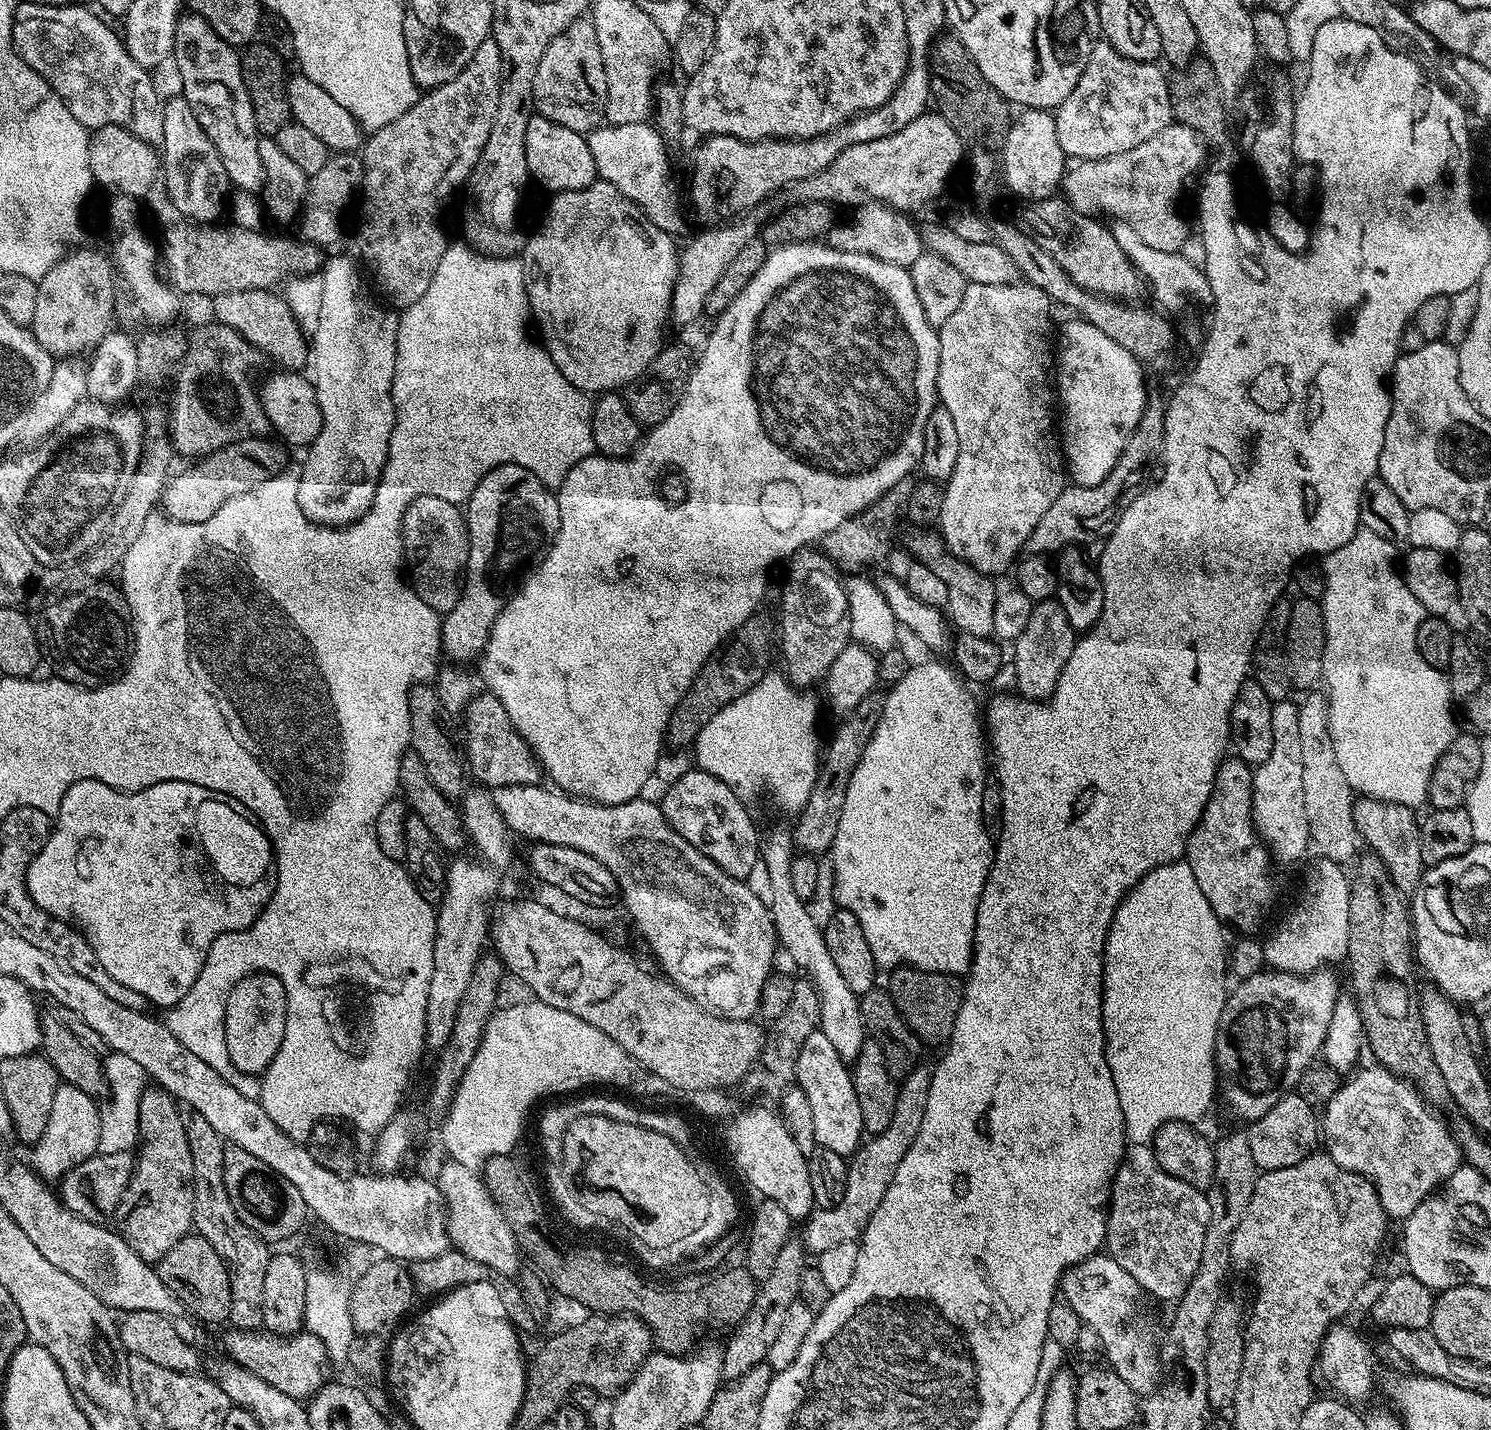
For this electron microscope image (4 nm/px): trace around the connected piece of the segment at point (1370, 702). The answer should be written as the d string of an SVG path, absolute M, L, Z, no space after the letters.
M1361 526L1348 542L1323 557L1322 684L1326 689L1328 729L1334 742L1334 755L1353 793L1415 809L1416 804L1423 805L1427 801L1430 774L1440 755L1456 739L1458 729L1452 717L1454 699L1447 675L1427 664L1416 649L1416 631L1426 613L1422 602L1418 602L1405 586L1397 565L1396 568L1392 565L1396 551L1397 545Z

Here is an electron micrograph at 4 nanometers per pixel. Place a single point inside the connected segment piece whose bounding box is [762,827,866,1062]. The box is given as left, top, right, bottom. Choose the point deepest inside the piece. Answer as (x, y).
(798, 932)

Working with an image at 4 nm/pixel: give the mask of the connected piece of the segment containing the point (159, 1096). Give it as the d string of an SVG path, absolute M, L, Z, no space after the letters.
M163 1090L149 1091L140 1101L140 1131L144 1144L128 1189L118 1209L124 1221L118 1225L124 1240L142 1259L158 1262L170 1249L193 1231L194 1161L190 1159L190 1142L185 1117L176 1113L177 1101Z

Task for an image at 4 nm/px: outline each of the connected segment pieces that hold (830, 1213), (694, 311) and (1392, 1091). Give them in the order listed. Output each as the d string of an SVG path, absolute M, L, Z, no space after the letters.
M917 1066L899 1085L899 1089L904 1092L904 1100L896 1100L890 1126L865 1139L856 1149L855 1159L848 1166L846 1194L842 1194L842 1202L838 1202L838 1206L833 1208L813 1211L810 1219L803 1225L802 1243L809 1253L825 1252L830 1250L830 1246L838 1246L838 1242L859 1241L864 1235L864 1227L870 1222L874 1210L878 1210L882 1198L886 1198L886 1190L894 1178L894 1170L898 1170L898 1162L902 1162L922 1126L922 1114L926 1110L931 1081L931 1071L927 1067L924 1069L924 1066Z
M767 203L752 208L727 222L717 226L708 226L705 232L700 232L688 245L679 249L680 265L678 266L678 278L672 291L671 323L692 324L699 316L705 315L705 306L710 292L717 285L718 278L726 271L726 266L734 261L749 240L757 239L758 233L769 219L770 211Z
M1361 1067L1355 1075L1348 1078L1353 1080L1345 1079L1334 1098L1330 1098L1330 1102L1324 1105L1322 1144L1328 1155L1334 1158L1334 1162L1372 1181L1376 1199L1384 1207L1385 1217L1392 1219L1393 1216L1397 1222L1403 1222L1427 1196L1431 1196L1460 1169L1460 1143L1456 1140L1453 1129L1448 1129L1443 1118L1436 1113L1439 1111L1434 1110L1433 1105L1409 1081L1401 1080L1388 1068L1371 1067Z

